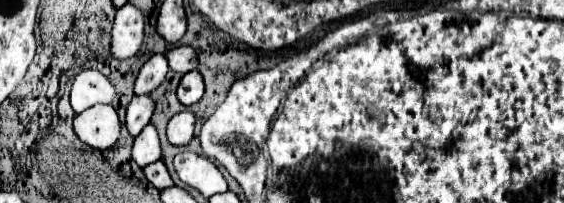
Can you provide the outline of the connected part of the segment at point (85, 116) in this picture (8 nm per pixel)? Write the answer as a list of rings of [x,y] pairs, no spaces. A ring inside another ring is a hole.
[[[95,105],[75,115],[73,129],[85,145],[93,149],[109,149],[119,139],[121,123],[111,105]]]

